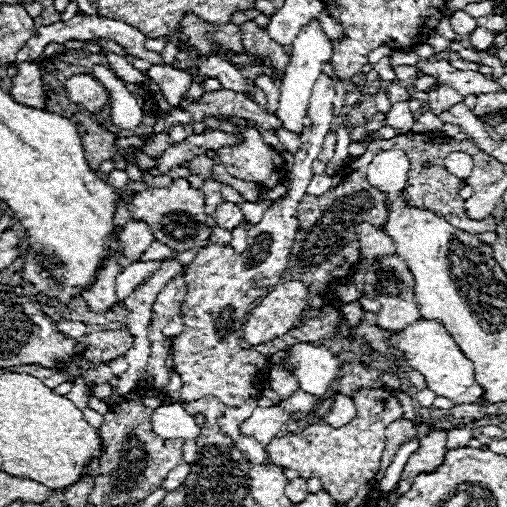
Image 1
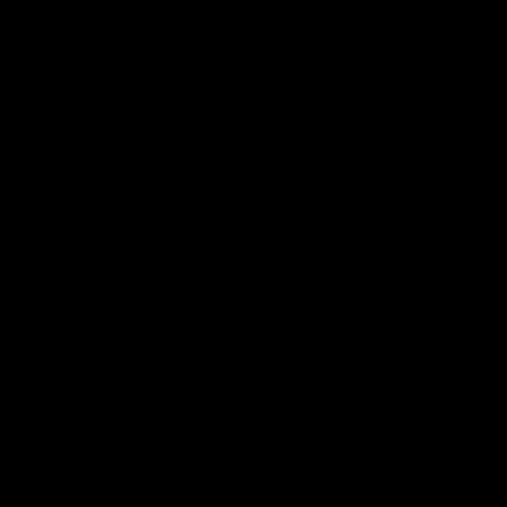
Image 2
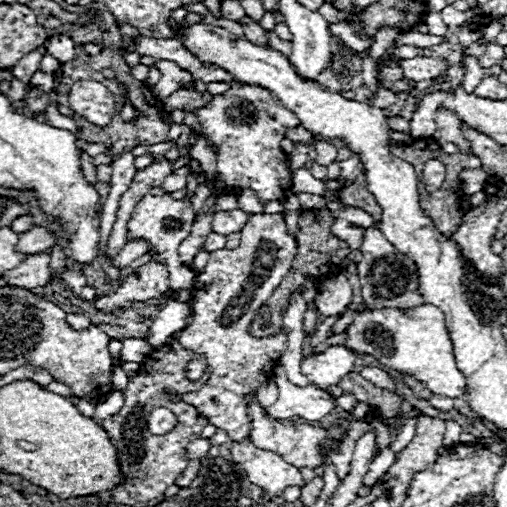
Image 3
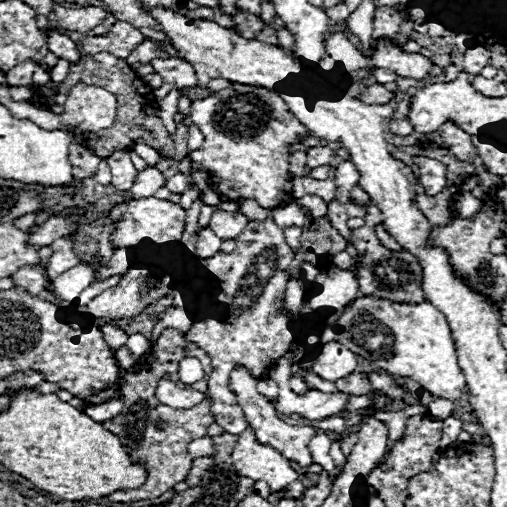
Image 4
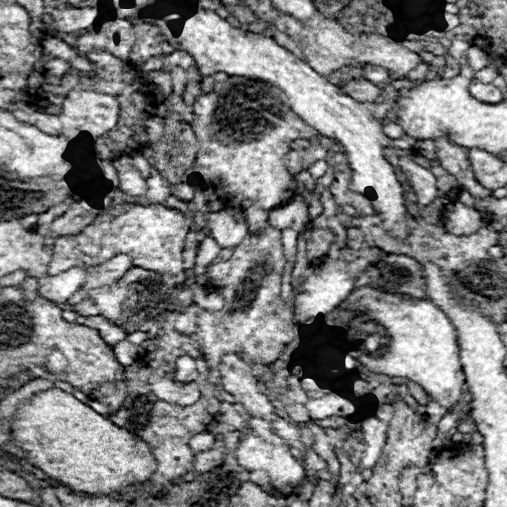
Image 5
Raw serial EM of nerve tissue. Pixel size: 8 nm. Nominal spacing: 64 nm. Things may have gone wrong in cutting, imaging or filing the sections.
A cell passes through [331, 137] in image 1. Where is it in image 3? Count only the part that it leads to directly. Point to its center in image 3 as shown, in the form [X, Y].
[324, 155]

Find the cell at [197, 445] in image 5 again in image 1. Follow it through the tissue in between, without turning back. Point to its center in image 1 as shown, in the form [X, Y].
[191, 449]

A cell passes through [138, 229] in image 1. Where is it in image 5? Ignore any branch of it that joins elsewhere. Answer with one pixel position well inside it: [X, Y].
[103, 275]

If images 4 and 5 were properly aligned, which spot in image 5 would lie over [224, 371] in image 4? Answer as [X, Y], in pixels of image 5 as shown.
[220, 372]

